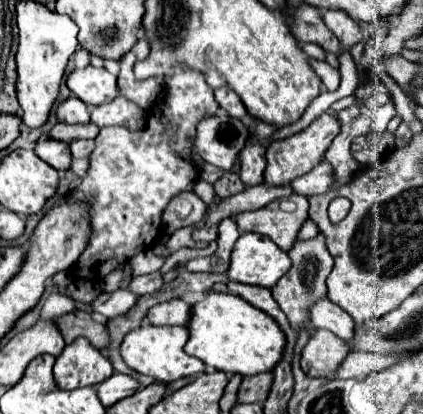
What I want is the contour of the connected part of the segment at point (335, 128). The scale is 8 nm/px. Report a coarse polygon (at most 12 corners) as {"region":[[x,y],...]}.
{"region":[[324,112],[306,130],[268,146],[264,184],[284,186],[312,170],[334,136]]}

